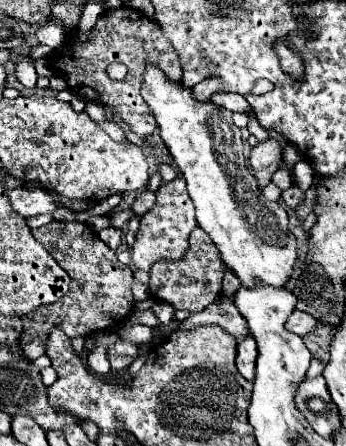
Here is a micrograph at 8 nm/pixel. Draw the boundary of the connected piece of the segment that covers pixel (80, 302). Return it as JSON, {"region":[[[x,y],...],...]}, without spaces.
{"region":[[[51,221],[39,229],[33,229],[33,237],[47,249],[47,253],[69,273],[71,289],[69,293],[51,305],[41,305],[23,317],[23,335],[19,345],[27,359],[37,359],[43,355],[43,341],[51,329],[61,327],[71,339],[77,335],[91,335],[95,331],[117,329],[131,311],[133,311],[133,293],[131,293],[131,269],[117,259],[117,253],[109,249],[99,235],[81,221],[61,223]]]}

